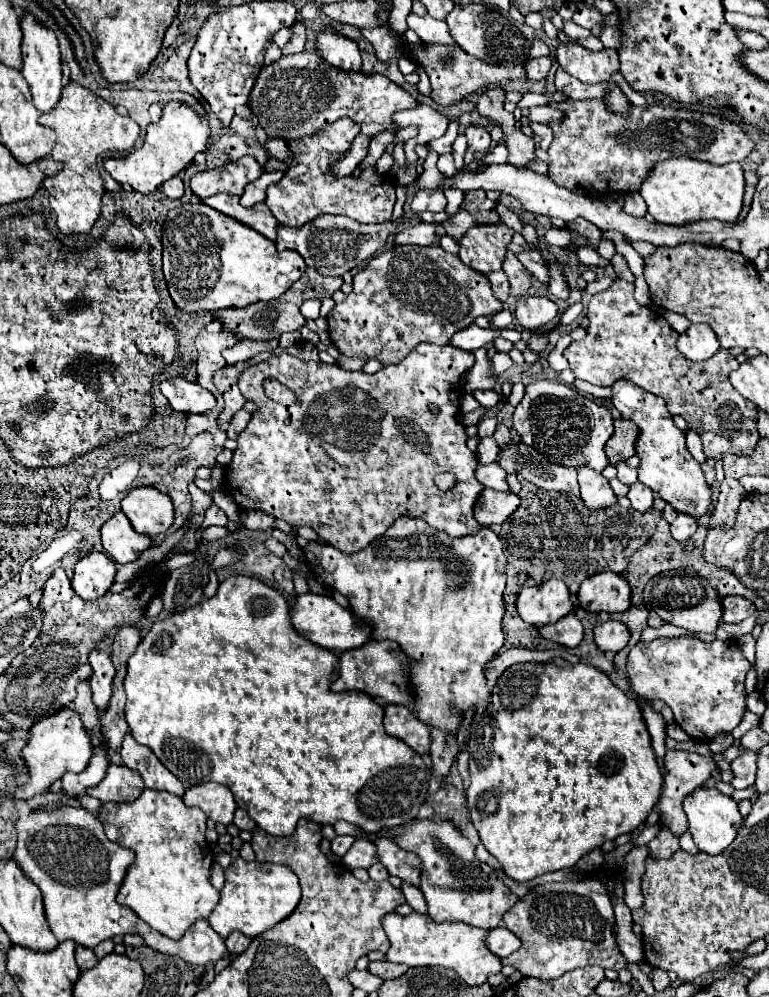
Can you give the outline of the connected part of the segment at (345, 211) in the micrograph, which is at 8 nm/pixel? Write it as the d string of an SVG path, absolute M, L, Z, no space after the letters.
M338 119L318 135L294 139L288 143L294 153L294 159L288 163L290 169L276 185L268 187L266 197L266 205L280 225L300 227L322 213L348 215L360 223L384 223L392 217L396 195L394 181L390 181L388 175L376 175L374 167L368 167L358 179L336 179L330 171L332 161L350 149L350 143L358 131L360 127L350 119Z

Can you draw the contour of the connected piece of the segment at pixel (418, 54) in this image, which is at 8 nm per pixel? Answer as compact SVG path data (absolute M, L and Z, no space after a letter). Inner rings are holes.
M410 47L410 59L414 59L416 63L420 63L428 77L430 77L430 83L432 83L432 97L436 103L440 105L452 105L460 99L464 99L466 95L470 93L478 93L478 91L484 91L486 87L490 85L500 85L504 81L510 81L510 79L516 79L516 81L528 81L526 75L524 75L524 67L516 65L516 67L496 67L496 65L490 65L490 63L484 63L480 59L472 59L472 55L468 55L466 51L462 51L460 47L454 49L454 47ZM450 55L452 57L452 63L450 65L444 65L442 63L442 57Z

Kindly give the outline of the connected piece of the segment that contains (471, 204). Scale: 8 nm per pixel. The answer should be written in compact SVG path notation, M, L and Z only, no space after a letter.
M482 189L476 191L466 191L464 203L460 205L460 211L446 219L442 227L446 229L446 235L452 239L460 241L464 233L476 225L492 225L492 223L502 223L500 215L496 211L496 201L490 201Z

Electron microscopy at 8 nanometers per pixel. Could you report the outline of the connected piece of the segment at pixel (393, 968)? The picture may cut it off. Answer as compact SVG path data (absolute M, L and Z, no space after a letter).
M370 961L368 971L370 971L372 975L382 977L382 979L386 981L386 979L396 979L396 977L404 975L404 973L408 971L408 967L396 965L396 963L388 963L388 961Z

